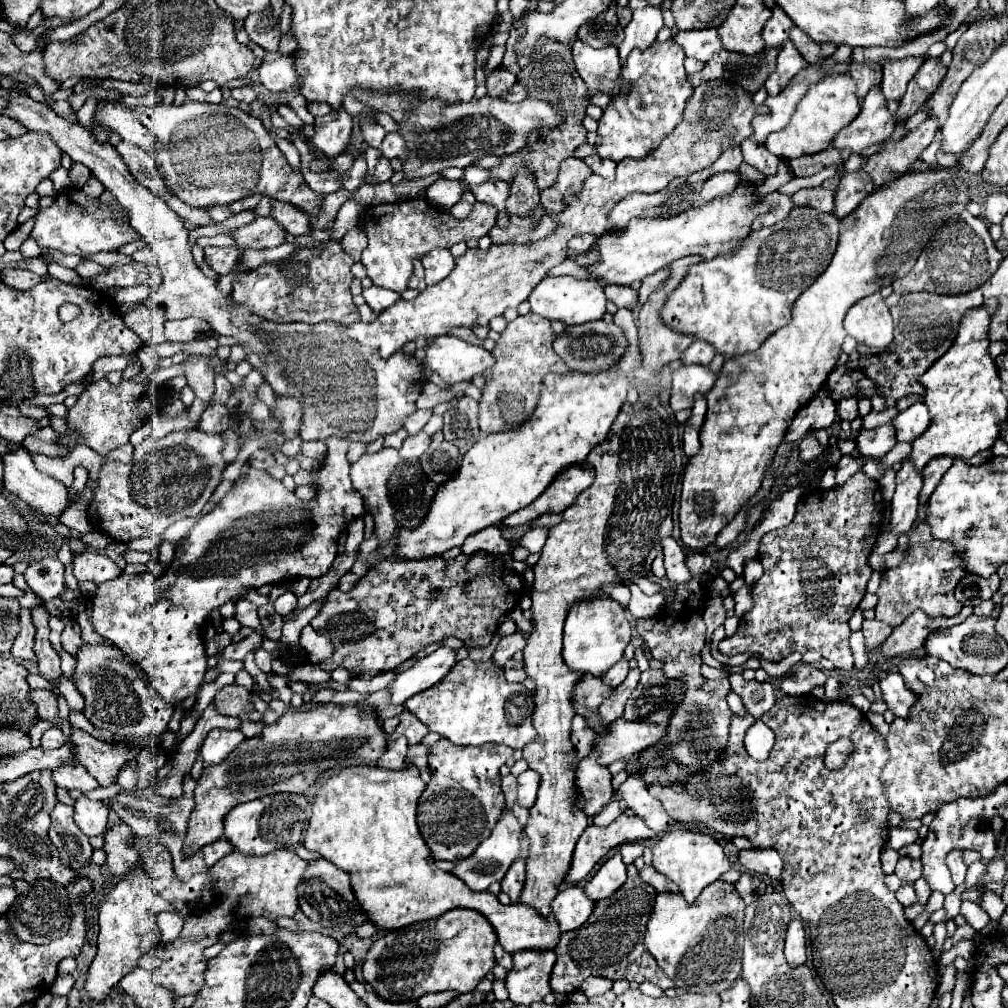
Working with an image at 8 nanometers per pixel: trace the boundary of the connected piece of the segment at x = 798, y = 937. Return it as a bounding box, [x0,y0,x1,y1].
[785,919,805,967]

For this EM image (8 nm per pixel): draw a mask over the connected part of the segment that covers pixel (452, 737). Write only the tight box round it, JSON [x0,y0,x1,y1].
[405,633,537,749]

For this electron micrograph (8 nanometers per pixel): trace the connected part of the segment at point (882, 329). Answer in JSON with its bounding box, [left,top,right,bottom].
[845,293,893,351]

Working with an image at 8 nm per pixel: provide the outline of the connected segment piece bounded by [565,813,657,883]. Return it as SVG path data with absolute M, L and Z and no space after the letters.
M621 813L611 825L597 827L589 825L585 833L577 841L577 849L573 853L571 869L565 877L567 883L579 883L583 881L593 867L613 849L623 843L633 843L639 839L653 839L657 837L655 831L651 831L645 821L637 815L625 815Z

